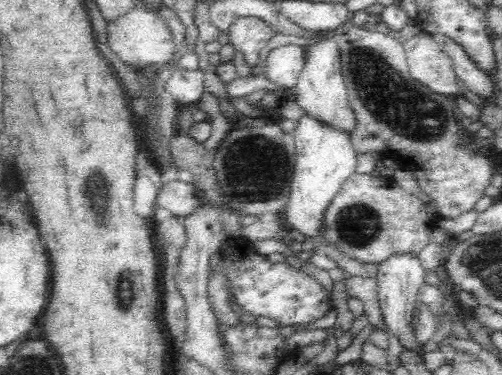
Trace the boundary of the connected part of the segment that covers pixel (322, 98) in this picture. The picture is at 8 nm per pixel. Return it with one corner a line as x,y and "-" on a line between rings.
332,39
322,40
322,42
307,45
307,48
309,57
306,60
306,68
302,70
300,80
295,85
296,98
294,100
302,107
308,118
320,126
335,130
352,141
354,134
358,132
358,119
349,101
335,42

